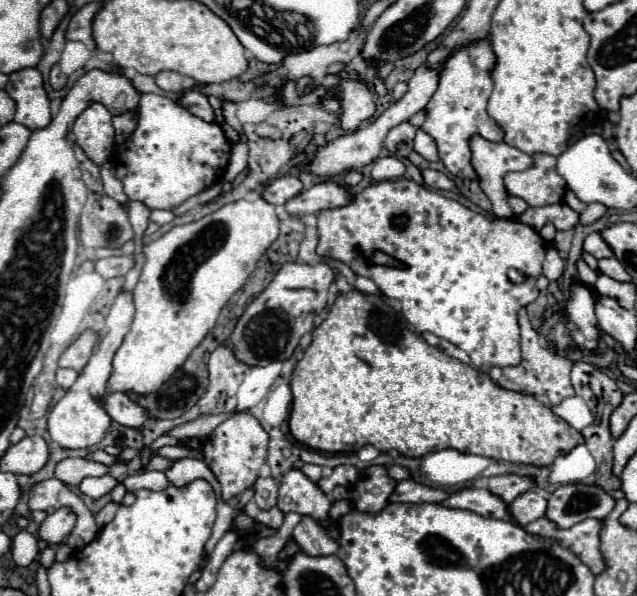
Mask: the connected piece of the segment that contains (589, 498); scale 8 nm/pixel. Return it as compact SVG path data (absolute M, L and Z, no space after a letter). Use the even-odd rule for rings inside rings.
M573 483L561 485L551 493L545 517L551 519L559 529L567 529L589 517L601 521L611 513L613 507L613 497L607 495L603 489L595 485Z

